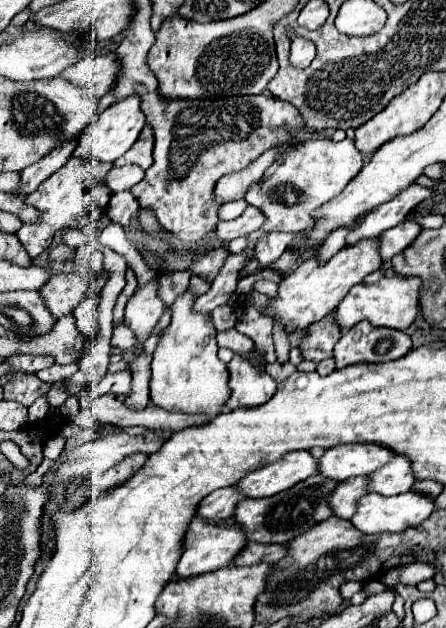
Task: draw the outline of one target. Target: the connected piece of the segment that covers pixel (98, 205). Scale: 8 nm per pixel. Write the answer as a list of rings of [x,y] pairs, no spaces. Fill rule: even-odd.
[[[70,158],[56,174],[52,174],[48,180],[44,180],[40,186],[38,186],[38,190],[34,190],[32,194],[28,194],[26,198],[24,198],[24,204],[28,204],[28,206],[34,206],[36,210],[38,210],[38,218],[36,218],[36,222],[34,224],[22,224],[20,226],[20,230],[16,232],[16,236],[18,236],[18,240],[22,242],[22,246],[24,246],[24,250],[28,252],[28,256],[30,258],[36,258],[38,254],[42,254],[50,244],[52,244],[52,238],[54,238],[54,234],[58,232],[58,230],[62,230],[62,228],[80,228],[80,230],[84,230],[84,232],[90,232],[90,230],[86,230],[86,224],[80,224],[80,218],[90,218],[92,222],[94,220],[100,220],[102,218],[102,214],[104,214],[104,210],[108,208],[108,202],[110,202],[110,192],[104,188],[104,184],[100,182],[104,176],[106,176],[106,170],[110,170],[110,164],[94,164],[94,162],[90,162],[90,160],[82,160],[82,158]]]

